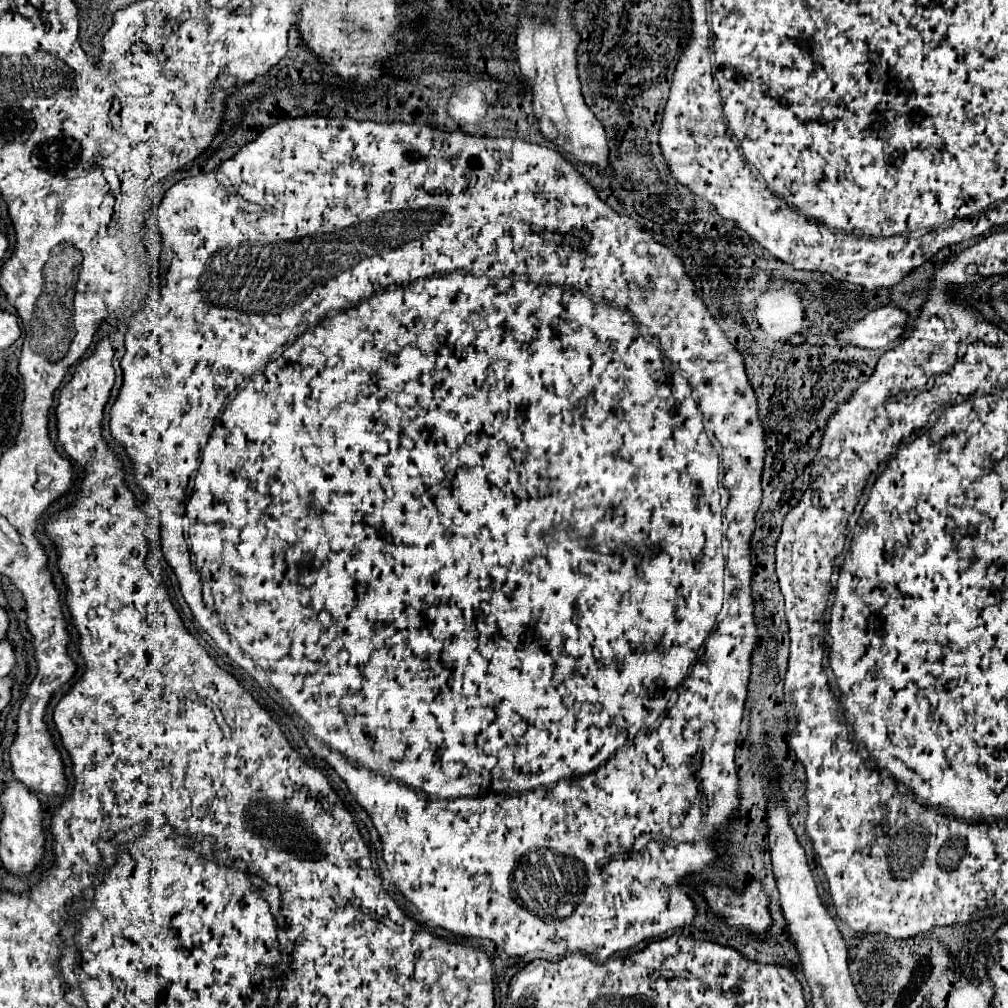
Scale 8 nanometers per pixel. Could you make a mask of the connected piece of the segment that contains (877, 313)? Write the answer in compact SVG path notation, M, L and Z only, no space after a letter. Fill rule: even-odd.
M894 305L878 307L864 319L834 333L834 339L842 345L856 345L866 349L882 349L902 335L906 313Z

